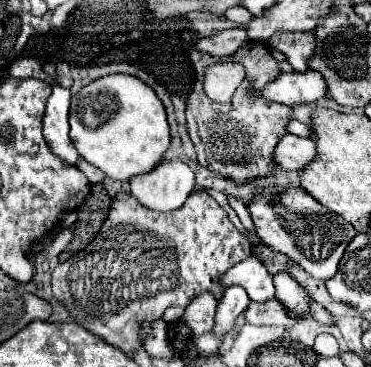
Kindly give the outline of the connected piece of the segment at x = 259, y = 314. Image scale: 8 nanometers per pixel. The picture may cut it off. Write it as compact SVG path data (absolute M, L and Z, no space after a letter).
M267 300L263 304L259 302L251 302L245 310L245 322L247 324L257 324L257 326L283 326L283 328L291 328L295 324L299 324L301 320L293 320L287 316L283 304L279 300Z

